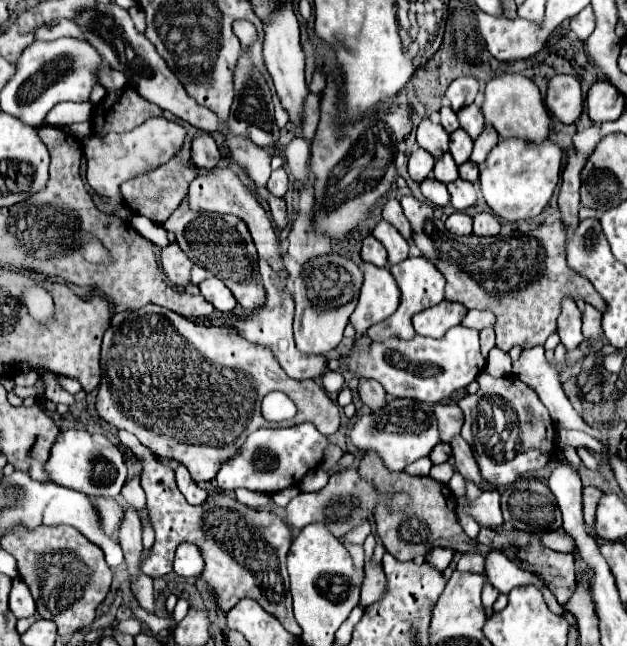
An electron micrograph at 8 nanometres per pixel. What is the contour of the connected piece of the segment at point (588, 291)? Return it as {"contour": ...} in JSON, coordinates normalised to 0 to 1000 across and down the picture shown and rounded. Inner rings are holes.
{"contour":[[[657,302],[641,305],[641,324],[657,348],[657,370],[660,379],[673,389],[673,398],[679,398],[686,407],[695,410],[695,416],[711,429],[711,463],[737,469],[746,478],[775,478],[791,488],[791,537],[801,543],[813,543],[817,537],[845,540],[855,534],[868,534],[868,528],[887,515],[887,494],[896,478],[896,463],[928,463],[941,472],[947,472],[954,481],[960,481],[960,460],[941,444],[938,432],[928,432],[928,426],[915,426],[903,413],[903,351],[893,339],[887,339],[877,348],[858,348],[845,354],[842,361],[826,358],[820,345],[801,345],[797,364],[788,367],[724,367],[711,358],[708,345],[692,339],[692,324],[683,314],[673,314],[660,308]]]}

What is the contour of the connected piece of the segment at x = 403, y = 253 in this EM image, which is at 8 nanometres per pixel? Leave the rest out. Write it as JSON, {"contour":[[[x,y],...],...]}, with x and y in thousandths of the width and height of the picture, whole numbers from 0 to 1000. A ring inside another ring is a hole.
{"contour":[[[606,342],[596,354],[593,364],[616,382],[619,389],[619,407],[638,407],[651,398],[651,376],[648,370],[619,345],[619,342]]]}

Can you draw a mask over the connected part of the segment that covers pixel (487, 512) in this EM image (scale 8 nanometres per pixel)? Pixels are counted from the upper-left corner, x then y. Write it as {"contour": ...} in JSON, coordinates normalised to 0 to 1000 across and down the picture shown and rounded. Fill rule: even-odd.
{"contour":[[[772,757],[759,776],[746,776],[743,769],[730,769],[727,794],[750,797],[766,816],[794,816],[801,813],[797,791],[797,766],[788,757]]]}

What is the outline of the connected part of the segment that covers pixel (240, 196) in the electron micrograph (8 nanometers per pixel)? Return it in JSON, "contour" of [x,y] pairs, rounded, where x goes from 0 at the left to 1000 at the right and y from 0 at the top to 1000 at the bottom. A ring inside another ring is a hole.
{"contour":[[[357,259],[357,262],[335,265],[335,271],[313,274],[303,283],[303,293],[300,293],[300,311],[303,311],[303,320],[313,324],[313,327],[341,327],[341,330],[370,331],[383,336],[396,348],[396,354],[399,354],[399,361],[405,367],[411,395],[424,398],[443,423],[453,423],[456,420],[453,401],[450,401],[447,373],[440,367],[440,358],[434,351],[434,342],[427,339],[427,333],[424,333],[421,320],[415,317],[415,311],[392,293],[392,286],[380,277],[380,271],[373,265],[367,265],[364,259]]]}

